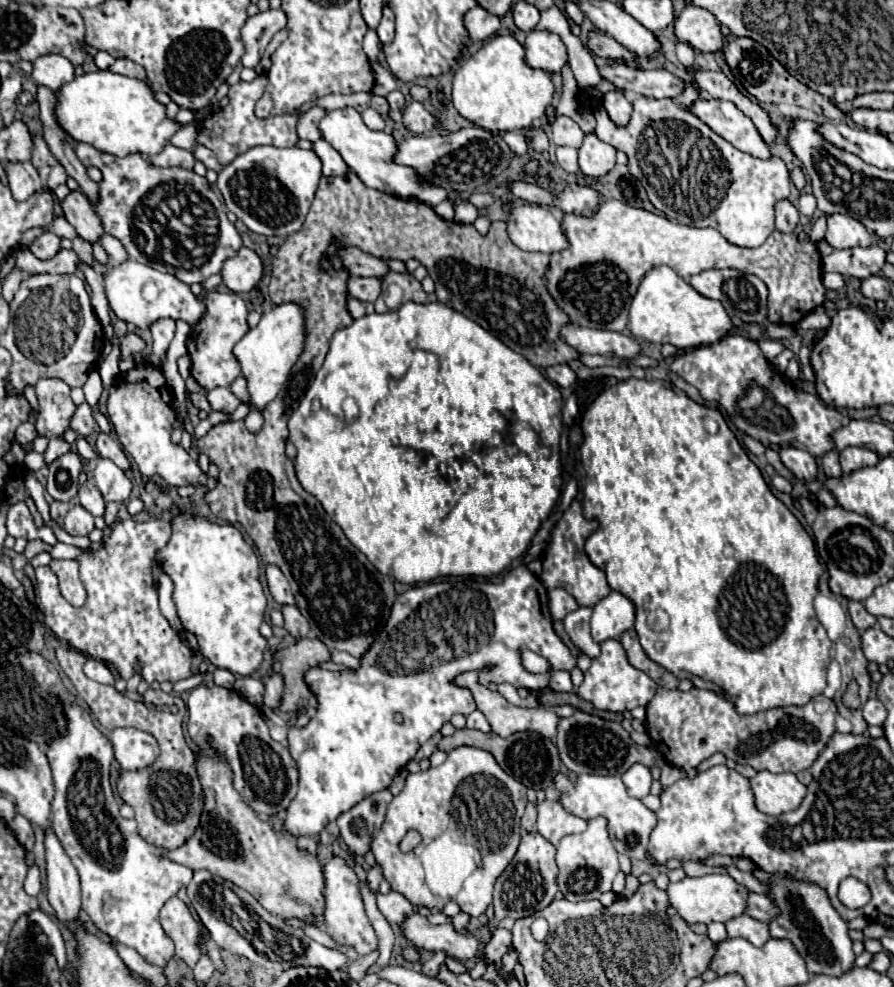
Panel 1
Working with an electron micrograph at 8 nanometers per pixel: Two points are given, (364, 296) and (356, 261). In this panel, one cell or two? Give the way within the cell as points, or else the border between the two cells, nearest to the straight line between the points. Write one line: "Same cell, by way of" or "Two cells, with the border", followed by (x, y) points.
Two cells, with the border (350, 275), (360, 277), (373, 277), (382, 281)

